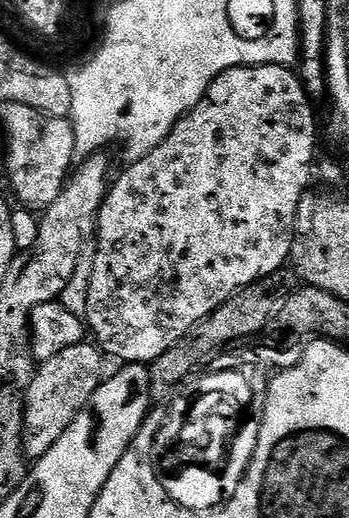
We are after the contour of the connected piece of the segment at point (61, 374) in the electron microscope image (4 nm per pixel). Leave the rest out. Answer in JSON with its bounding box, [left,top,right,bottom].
[23,342,105,457]

